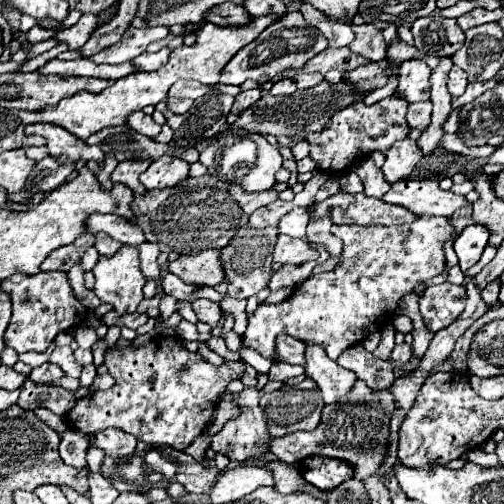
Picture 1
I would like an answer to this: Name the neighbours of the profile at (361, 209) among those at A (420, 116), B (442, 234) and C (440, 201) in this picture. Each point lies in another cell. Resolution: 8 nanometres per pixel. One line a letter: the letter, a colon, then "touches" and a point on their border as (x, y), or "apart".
A: apart
B: touches (376, 225)
C: touches (401, 206)

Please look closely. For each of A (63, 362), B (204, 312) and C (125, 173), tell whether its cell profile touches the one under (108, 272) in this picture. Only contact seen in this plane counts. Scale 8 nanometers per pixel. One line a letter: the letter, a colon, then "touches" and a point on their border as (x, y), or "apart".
A: apart
B: apart
C: apart

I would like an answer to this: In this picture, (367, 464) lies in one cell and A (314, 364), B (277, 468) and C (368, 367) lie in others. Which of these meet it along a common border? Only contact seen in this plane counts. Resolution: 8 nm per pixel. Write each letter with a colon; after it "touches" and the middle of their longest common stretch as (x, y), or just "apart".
A: touches (343, 395)
B: touches (286, 462)
C: touches (370, 386)

